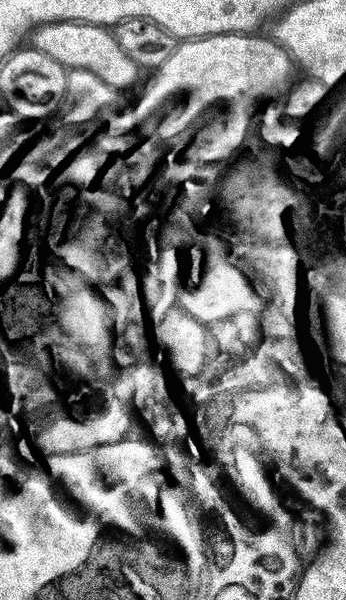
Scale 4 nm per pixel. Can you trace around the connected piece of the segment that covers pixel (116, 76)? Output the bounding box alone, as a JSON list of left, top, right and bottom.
[35,21,138,91]

